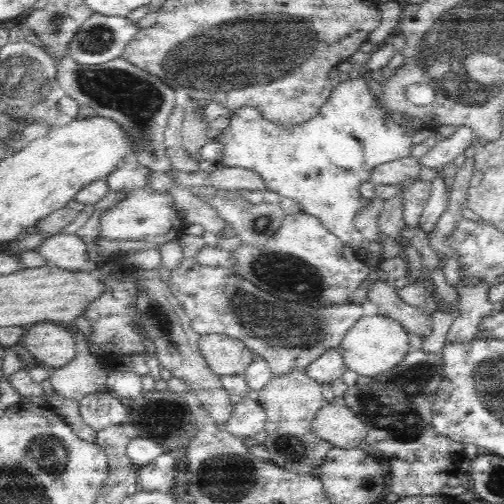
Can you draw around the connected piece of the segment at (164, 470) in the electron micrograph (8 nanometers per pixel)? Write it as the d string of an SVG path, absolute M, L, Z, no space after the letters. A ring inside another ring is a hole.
M163 452L150 464L137 469L137 481L139 490L142 492L167 492L174 487L174 476L176 476L176 458L172 458L172 453Z

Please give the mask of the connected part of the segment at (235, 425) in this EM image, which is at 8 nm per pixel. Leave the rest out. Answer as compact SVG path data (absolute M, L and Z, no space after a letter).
M247 397L235 404L235 412L230 421L226 422L225 430L243 439L262 432L266 428L267 413L259 400Z

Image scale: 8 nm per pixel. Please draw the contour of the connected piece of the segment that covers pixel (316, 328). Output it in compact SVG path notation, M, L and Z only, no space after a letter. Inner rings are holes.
M195 257L184 259L168 274L168 289L184 313L191 321L191 328L201 338L207 335L221 335L246 344L254 354L262 354L268 359L273 375L281 375L291 368L306 368L326 349L340 346L345 335L356 325L363 315L362 306L356 304L341 305L324 309L308 307L276 298L272 294L257 288L252 281L245 280L236 267L218 267L199 264Z

